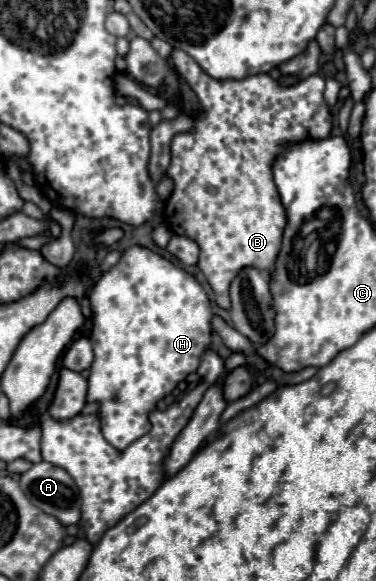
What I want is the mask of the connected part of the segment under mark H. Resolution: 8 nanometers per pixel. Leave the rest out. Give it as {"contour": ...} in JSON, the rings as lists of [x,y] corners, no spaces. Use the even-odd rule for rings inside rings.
{"contour":[[[146,247],[126,249],[118,265],[98,279],[88,301],[92,305],[90,341],[94,345],[94,363],[88,377],[88,401],[100,403],[104,439],[122,451],[148,433],[148,413],[154,409],[156,401],[168,395],[180,379],[198,369],[200,357],[210,345],[212,305],[194,275]]]}

